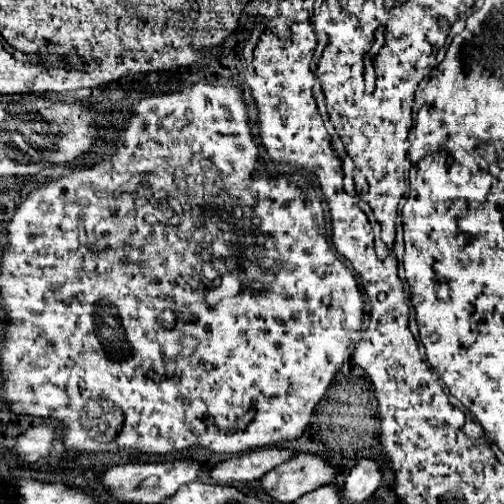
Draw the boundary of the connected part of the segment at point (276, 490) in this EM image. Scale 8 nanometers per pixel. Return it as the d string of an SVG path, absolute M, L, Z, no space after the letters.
M296 455L288 463L268 471L260 481L266 495L278 503L292 503L308 491L326 485L336 477L336 469L320 455Z

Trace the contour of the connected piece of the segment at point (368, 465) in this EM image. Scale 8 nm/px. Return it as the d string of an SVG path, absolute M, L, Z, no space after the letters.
M362 459L344 477L344 485L340 487L340 493L350 503L362 503L376 491L380 481L382 481L382 473L378 463L372 459Z

